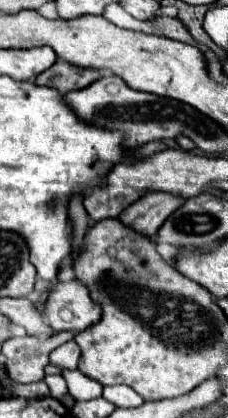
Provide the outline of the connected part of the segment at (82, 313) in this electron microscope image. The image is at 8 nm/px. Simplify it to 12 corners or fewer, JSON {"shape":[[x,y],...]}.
{"shape":[[71,267],[47,286],[41,314],[53,328],[85,330],[101,318]]}

